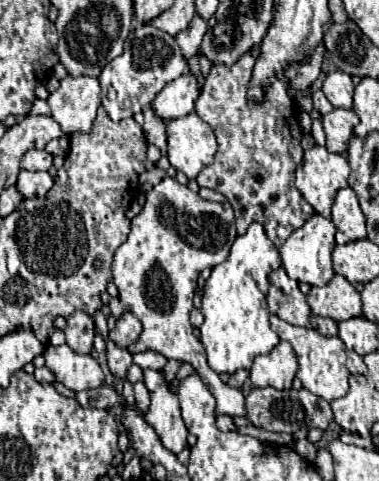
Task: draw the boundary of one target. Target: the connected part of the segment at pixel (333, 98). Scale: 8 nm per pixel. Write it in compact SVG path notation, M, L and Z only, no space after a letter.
M343 71L327 73L327 79L323 83L323 93L333 103L333 107L351 109L353 107L353 81L351 81L351 75L347 75Z

